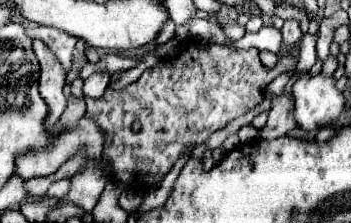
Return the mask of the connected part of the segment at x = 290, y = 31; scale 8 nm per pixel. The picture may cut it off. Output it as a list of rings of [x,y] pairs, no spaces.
[[[284,21],[282,33],[284,33],[284,41],[282,41],[284,47],[296,47],[302,39],[302,31],[300,31],[296,21]]]

